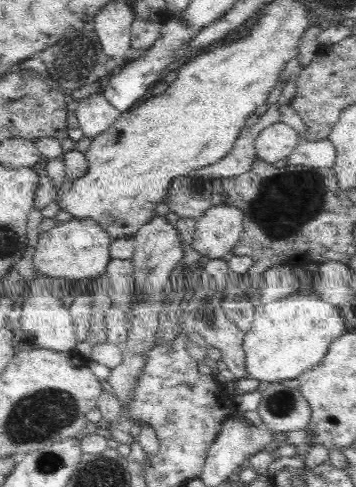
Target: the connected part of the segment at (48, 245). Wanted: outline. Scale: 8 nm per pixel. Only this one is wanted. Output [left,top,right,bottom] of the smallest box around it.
[33,217,114,291]

